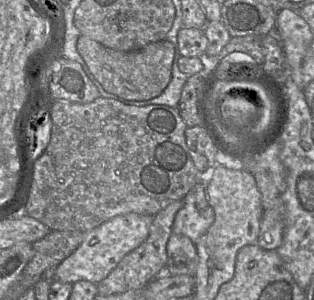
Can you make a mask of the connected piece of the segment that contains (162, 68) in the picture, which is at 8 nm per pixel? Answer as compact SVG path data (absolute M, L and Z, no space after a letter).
M80 35L77 51L92 75L107 92L127 100L144 101L159 96L172 77L175 46L168 39L150 43L138 51L125 53Z

